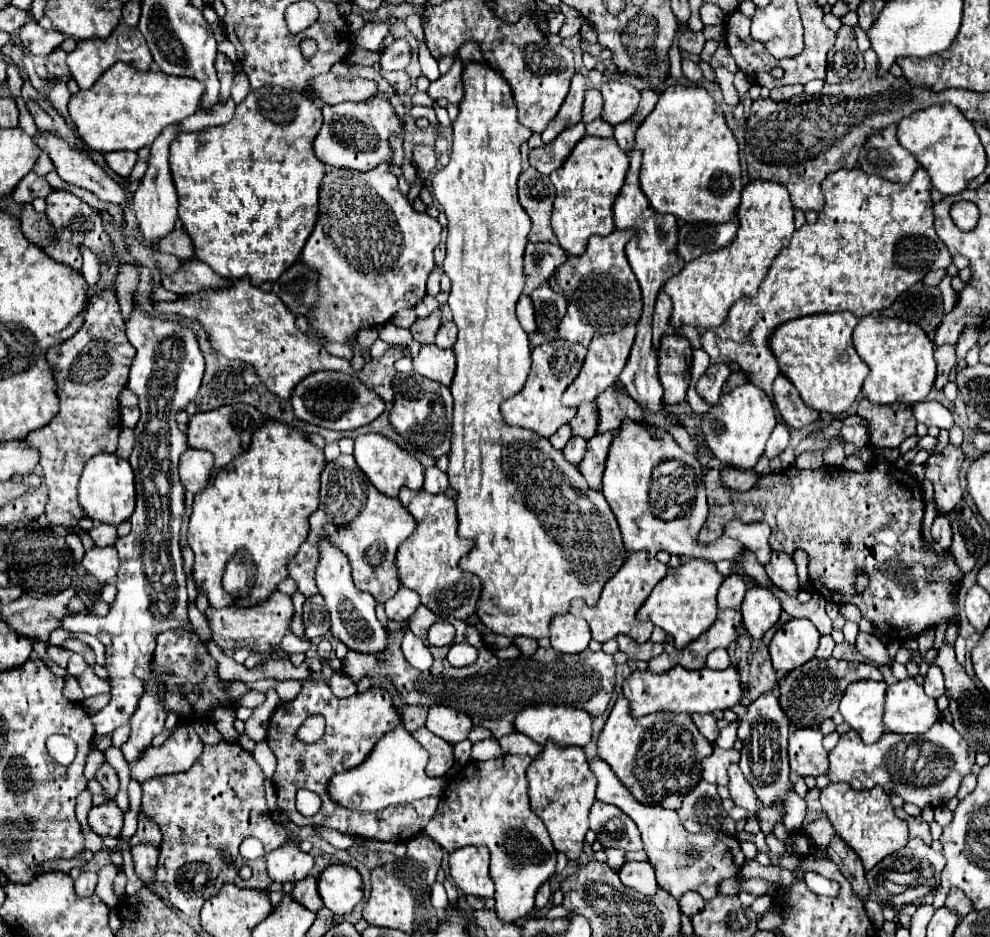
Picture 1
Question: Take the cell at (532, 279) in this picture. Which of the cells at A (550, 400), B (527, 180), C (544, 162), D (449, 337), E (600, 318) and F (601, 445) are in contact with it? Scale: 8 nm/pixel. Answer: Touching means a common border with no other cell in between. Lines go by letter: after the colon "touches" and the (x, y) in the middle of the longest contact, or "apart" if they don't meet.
A: apart
B: touches (542, 241)
C: apart
D: apart
E: touches (558, 267)
F: apart

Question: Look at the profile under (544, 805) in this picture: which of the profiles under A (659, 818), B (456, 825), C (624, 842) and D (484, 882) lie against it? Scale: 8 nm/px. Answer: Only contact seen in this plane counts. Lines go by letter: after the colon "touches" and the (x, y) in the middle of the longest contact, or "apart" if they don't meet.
A: touches (595, 779)
B: touches (534, 811)
C: touches (588, 814)
D: apart

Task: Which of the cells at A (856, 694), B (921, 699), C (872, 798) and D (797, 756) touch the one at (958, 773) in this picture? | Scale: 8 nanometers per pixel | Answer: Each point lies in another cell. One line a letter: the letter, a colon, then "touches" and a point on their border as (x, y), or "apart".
A: touches (864, 741)
B: touches (912, 733)
C: touches (860, 789)
D: touches (828, 762)

